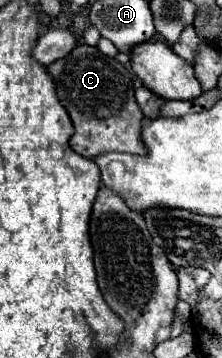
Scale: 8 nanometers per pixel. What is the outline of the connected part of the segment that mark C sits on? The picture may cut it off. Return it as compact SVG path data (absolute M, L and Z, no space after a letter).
M79 45L73 49L71 55L51 63L49 73L57 85L57 95L59 101L63 103L63 107L67 109L73 125L75 125L75 135L71 137L71 149L81 153L83 157L99 157L103 153L113 153L113 151L123 151L123 153L137 153L137 155L145 155L147 149L141 141L141 121L143 121L143 113L135 101L135 89L133 89L133 79L131 79L131 71L117 63L111 57L103 55L97 47L89 47L89 45Z

